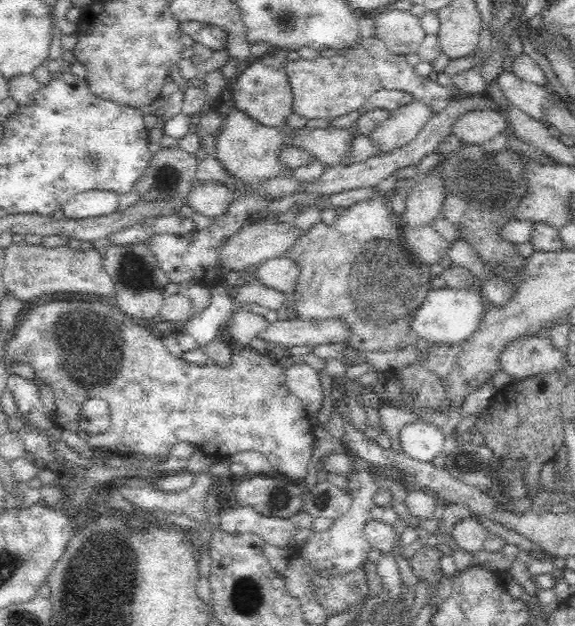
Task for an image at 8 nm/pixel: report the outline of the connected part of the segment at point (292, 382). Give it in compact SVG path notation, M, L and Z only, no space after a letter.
M305 362L293 364L284 370L289 393L297 396L309 413L317 413L324 400L319 372Z

